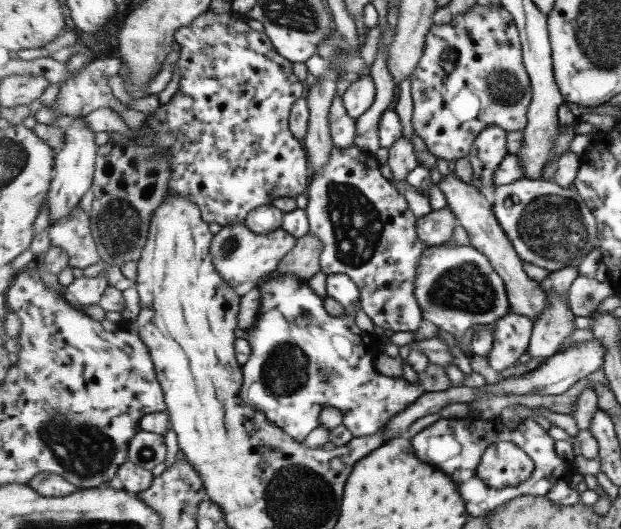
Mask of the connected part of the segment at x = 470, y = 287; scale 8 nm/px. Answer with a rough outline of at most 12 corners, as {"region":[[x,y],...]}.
{"region":[[471,245],[429,246],[424,319],[456,343],[511,313],[508,287]]}

